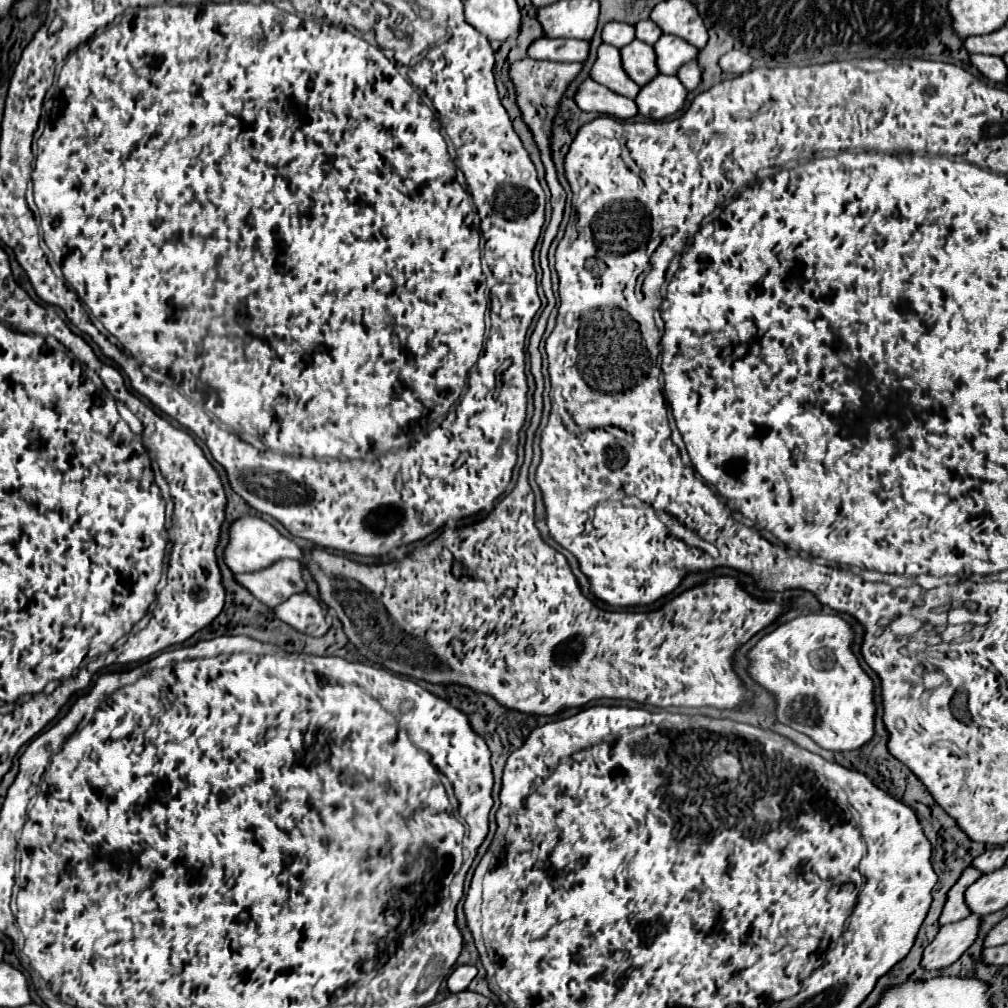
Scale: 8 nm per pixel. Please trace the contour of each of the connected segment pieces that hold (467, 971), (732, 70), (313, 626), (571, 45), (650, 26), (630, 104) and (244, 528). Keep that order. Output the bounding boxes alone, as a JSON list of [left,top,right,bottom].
[[446,964,476,994],[720,50,752,74],[274,594,330,638],[528,38,590,62],[636,20,662,44],[574,78,638,120],[224,516,304,574]]

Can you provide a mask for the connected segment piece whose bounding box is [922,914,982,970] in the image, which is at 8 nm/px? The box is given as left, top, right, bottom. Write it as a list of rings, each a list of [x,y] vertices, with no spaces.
[[[970,914],[960,922],[942,926],[934,942],[924,950],[922,966],[926,970],[938,970],[956,962],[964,954],[964,950],[970,948],[970,944],[978,938],[980,926],[982,926],[980,914]]]

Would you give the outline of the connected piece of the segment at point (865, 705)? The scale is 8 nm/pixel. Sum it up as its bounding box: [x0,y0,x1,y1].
[748,614,874,750]

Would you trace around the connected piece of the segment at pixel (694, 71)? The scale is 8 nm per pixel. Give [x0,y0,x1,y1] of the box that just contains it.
[676,60,702,90]

